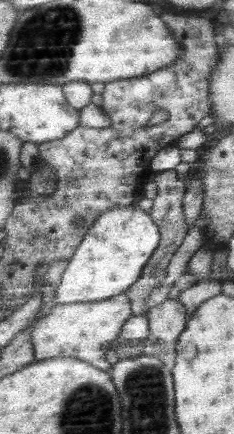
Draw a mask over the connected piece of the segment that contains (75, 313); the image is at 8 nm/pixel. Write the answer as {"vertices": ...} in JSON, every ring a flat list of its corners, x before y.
{"vertices":[[128,293,102,301,57,305,50,315,34,326,33,342,37,349,37,362,58,357,76,357,112,373,115,365,107,362,108,351,120,341,126,322,134,315,133,301]]}

